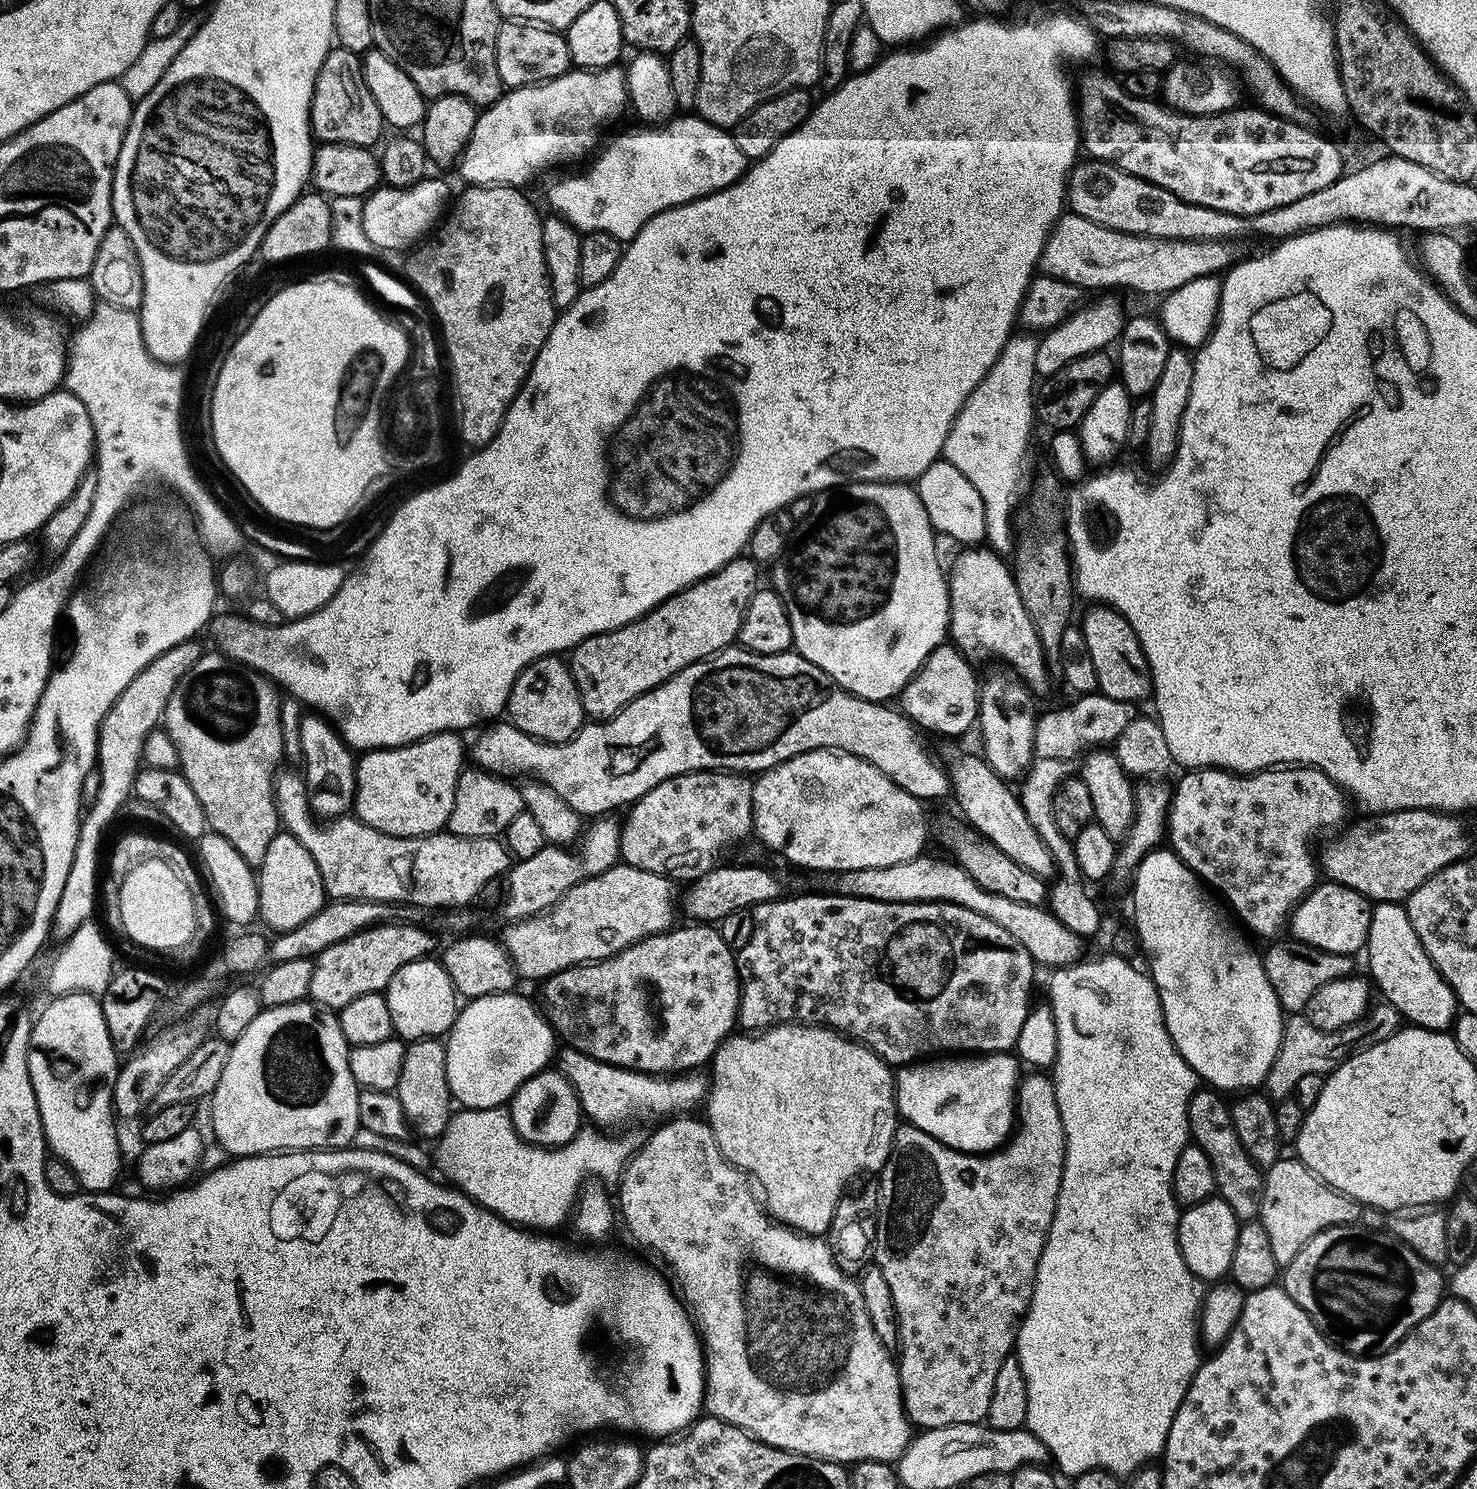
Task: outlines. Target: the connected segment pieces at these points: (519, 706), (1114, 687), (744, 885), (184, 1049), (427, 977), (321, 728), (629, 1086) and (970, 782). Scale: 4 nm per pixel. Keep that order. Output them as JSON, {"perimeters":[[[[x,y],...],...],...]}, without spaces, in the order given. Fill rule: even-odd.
{"perimeters":[[[[559,655],[543,656],[531,660],[518,674],[510,690],[507,719],[515,728],[551,744],[561,744],[584,727],[586,717],[578,694],[578,686],[572,677],[572,669]]],[[[1092,606],[1081,620],[1078,620],[1080,633],[1086,638],[1086,646],[1090,649],[1090,658],[1094,661],[1094,670],[1098,674],[1098,691],[1106,698],[1121,700],[1127,704],[1135,705],[1136,700],[1144,700],[1153,695],[1152,672],[1148,668],[1148,659],[1138,642],[1138,634],[1126,622],[1123,614],[1111,606]]],[[[728,864],[711,868],[705,876],[699,876],[697,880],[691,881],[687,885],[688,888],[684,892],[684,908],[682,904],[682,912],[688,915],[696,922],[718,922],[722,918],[726,918],[726,914],[734,914],[734,910],[753,909],[757,904],[762,902],[770,902],[771,900],[779,900],[785,895],[786,889],[784,884],[766,868],[759,868],[756,864]]],[[[188,1020],[185,1024],[176,1024],[173,1028],[166,1029],[154,1040],[149,1039],[143,1047],[133,1051],[125,1059],[129,1060],[119,1065],[116,1085],[112,1087],[112,1107],[115,1115],[125,1116],[128,1120],[135,1116],[143,1117],[149,1111],[154,1094],[158,1094],[158,1090],[162,1088],[162,1082],[166,1082],[166,1078],[170,1078],[170,1074],[174,1074],[178,1066],[187,1064],[194,1050],[198,1050],[198,1046],[202,1046],[202,1042],[209,1039],[209,1036],[210,1032],[204,1029],[202,1021]]],[[[425,958],[406,962],[384,989],[386,1006],[390,1006],[393,1033],[405,1042],[447,1037],[456,1020],[458,997],[450,974],[446,974],[439,959]],[[457,1003],[457,1004],[456,1004]]],[[[316,712],[303,715],[300,724],[302,743],[302,775],[312,801],[312,811],[321,819],[335,819],[351,811],[356,796],[356,756],[341,738],[340,733]]],[[[563,1045],[557,1051],[556,1060],[559,1060],[557,1069],[579,1094],[581,1113],[587,1119],[592,1119],[593,1121],[589,1121],[600,1128],[689,1113],[686,1111],[705,1101],[710,1087],[709,1079],[700,1072],[673,1074],[669,1077],[652,1076],[646,1072],[610,1066],[609,1063],[590,1058],[568,1045]]],[[[964,752],[953,762],[952,768],[950,764],[950,792],[953,797],[956,795],[956,804],[961,812],[959,815],[984,840],[993,844],[1002,854],[1006,854],[1006,858],[1018,862],[1018,866],[1026,866],[1026,870],[1038,874],[1046,882],[1057,875],[1054,858],[1046,842],[1038,838],[1038,830],[1030,826],[1030,818],[1026,818],[1026,810],[1021,806],[1013,785],[1002,779],[989,766],[983,755],[971,756]]]]}

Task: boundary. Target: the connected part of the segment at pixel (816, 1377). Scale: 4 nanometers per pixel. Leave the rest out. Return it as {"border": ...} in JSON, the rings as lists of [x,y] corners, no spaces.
{"border":[[[672,1118],[661,1123],[661,1128],[641,1148],[639,1145],[633,1151],[632,1158],[624,1167],[624,1173],[618,1181],[618,1212],[622,1217],[622,1224],[628,1227],[628,1232],[638,1247],[645,1248],[646,1251],[661,1256],[666,1263],[672,1264],[671,1279],[678,1285],[679,1295],[696,1325],[704,1353],[703,1407],[707,1415],[716,1416],[730,1426],[741,1428],[744,1432],[749,1432],[754,1439],[775,1448],[794,1454],[806,1454],[810,1458],[829,1460],[835,1464],[851,1466],[859,1460],[899,1461],[900,1455],[908,1448],[908,1441],[914,1435],[914,1428],[904,1413],[897,1361],[890,1348],[879,1340],[878,1334],[871,1326],[859,1283],[849,1273],[840,1269],[838,1262],[832,1257],[832,1249],[829,1248],[827,1239],[806,1236],[803,1232],[772,1219],[761,1197],[754,1191],[749,1177],[720,1153],[710,1126],[703,1119],[686,1119],[690,1118]]]}

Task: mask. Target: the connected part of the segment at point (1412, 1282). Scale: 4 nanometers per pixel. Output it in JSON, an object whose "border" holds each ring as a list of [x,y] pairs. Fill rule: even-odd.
{"border":[[[1359,1223],[1339,1224],[1306,1242],[1304,1249],[1283,1269],[1282,1287],[1333,1344],[1351,1356],[1381,1356],[1398,1346],[1445,1299],[1446,1276],[1444,1280],[1440,1272],[1443,1271],[1437,1265],[1421,1260],[1410,1246],[1387,1230],[1365,1228]]]}

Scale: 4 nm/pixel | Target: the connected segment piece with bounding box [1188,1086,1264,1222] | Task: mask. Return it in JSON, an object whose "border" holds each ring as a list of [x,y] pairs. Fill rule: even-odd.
{"border":[[[1197,1087],[1188,1103],[1188,1131],[1197,1146],[1206,1150],[1206,1158],[1210,1158],[1214,1166],[1214,1182],[1219,1199],[1234,1210],[1237,1220],[1247,1222],[1257,1219],[1264,1189],[1264,1172],[1252,1161],[1250,1154],[1242,1150],[1242,1142],[1238,1142],[1229,1101],[1211,1087]]]}

